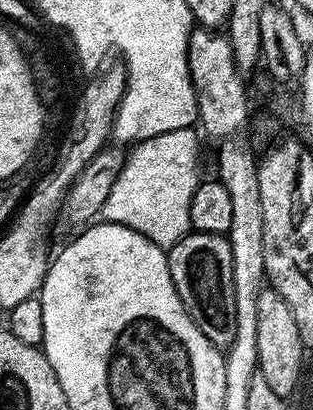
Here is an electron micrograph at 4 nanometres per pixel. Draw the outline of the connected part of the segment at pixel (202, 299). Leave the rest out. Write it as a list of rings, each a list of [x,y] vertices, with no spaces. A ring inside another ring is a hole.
[[[189,232],[168,250],[168,260],[170,263],[170,274],[172,275],[172,283],[176,287],[176,291],[180,295],[180,299],[184,303],[184,307],[188,311],[190,318],[196,323],[196,327],[200,327],[200,331],[204,331],[204,335],[210,342],[220,350],[227,350],[232,347],[232,339],[236,339],[236,291],[232,283],[232,247],[229,240],[220,233],[196,233]]]

